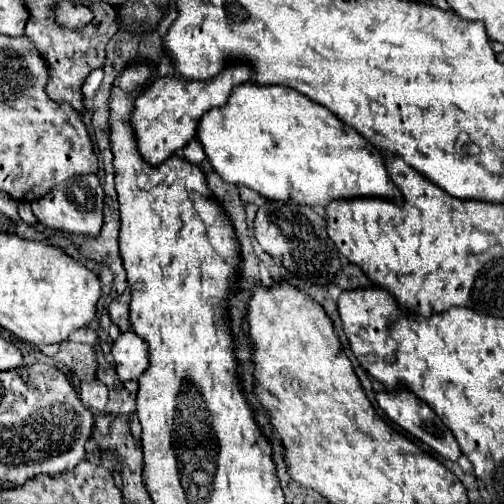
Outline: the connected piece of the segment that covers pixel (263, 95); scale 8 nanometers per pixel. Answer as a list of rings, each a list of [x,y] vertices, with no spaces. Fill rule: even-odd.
[[[254,82],[236,86],[224,106],[212,108],[200,118],[198,138],[222,180],[236,186],[248,186],[274,202],[326,208],[332,200],[382,198],[392,200],[394,204],[404,204],[402,192],[388,176],[384,154],[368,144],[368,140],[364,140],[352,126],[346,126],[332,116],[328,108],[300,96],[300,92],[292,88],[268,88]]]

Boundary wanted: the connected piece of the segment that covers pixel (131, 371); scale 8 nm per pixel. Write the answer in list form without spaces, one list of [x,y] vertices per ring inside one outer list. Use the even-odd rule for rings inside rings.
[[[132,330],[120,334],[112,346],[112,356],[122,382],[138,380],[140,374],[148,368],[148,348],[144,340],[140,340],[140,336],[136,336]]]

